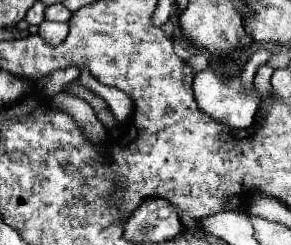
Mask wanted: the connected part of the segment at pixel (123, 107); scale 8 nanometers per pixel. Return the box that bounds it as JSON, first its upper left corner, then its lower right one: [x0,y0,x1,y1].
[78,69,134,123]

